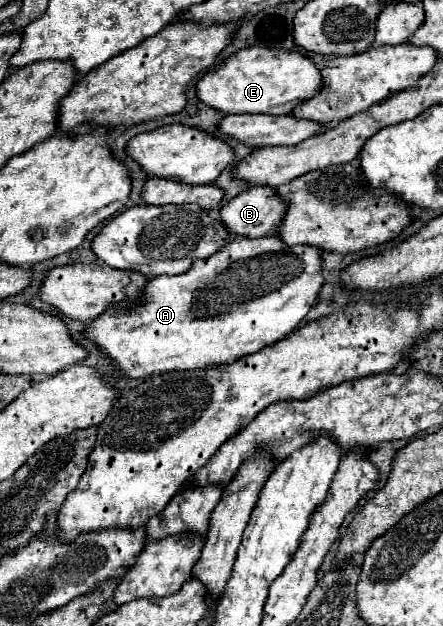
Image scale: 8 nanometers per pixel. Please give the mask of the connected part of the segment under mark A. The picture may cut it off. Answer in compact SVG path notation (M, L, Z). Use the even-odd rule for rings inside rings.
M265 235L265 237L255 237L255 239L239 239L235 237L231 243L227 243L223 249L219 249L215 255L207 257L207 259L195 259L191 271L185 271L183 275L159 275L155 279L151 279L145 287L145 295L143 295L143 303L139 303L137 307L119 307L113 311L103 313L99 319L95 319L93 323L87 325L85 335L95 339L95 343L103 349L103 353L107 353L113 359L113 367L115 371L119 371L121 375L139 379L139 377L149 377L149 375L159 375L159 373L167 373L167 371L183 371L183 369L199 369L199 367L215 367L215 365L223 365L223 363L231 363L243 355L251 355L283 337L287 337L291 331L297 329L297 325L301 323L301 319L315 307L319 291L323 287L323 261L321 255L325 251L319 251L319 247L303 247L303 245L295 245L295 247L287 247L277 235ZM197 311L209 311L209 315L199 317Z

